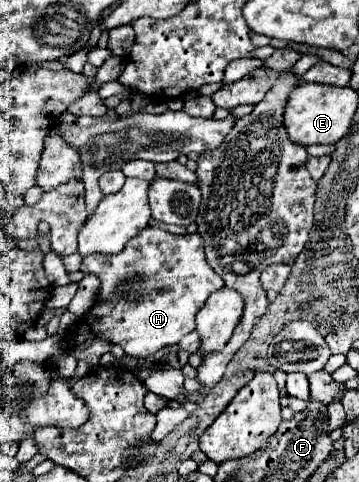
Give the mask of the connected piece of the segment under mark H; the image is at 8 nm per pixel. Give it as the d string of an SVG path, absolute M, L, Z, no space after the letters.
M144 228L140 236L132 238L126 248L118 254L90 254L82 260L80 270L84 274L96 274L100 278L100 292L96 304L80 318L80 324L86 324L90 334L104 334L106 340L124 348L128 356L148 358L164 346L178 344L182 336L190 334L196 328L196 312L204 306L206 298L224 286L224 280L208 266L204 256L204 240L200 234L172 236L160 228Z

